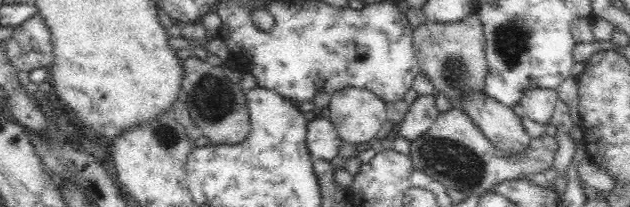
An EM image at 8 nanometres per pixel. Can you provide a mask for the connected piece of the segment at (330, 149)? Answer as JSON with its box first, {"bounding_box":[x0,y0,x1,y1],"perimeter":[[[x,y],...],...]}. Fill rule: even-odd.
{"bounding_box":[307,118,343,161],"perimeter":[[[316,118],[307,127],[307,147],[312,158],[332,161],[338,156],[343,138],[329,119]]]}

